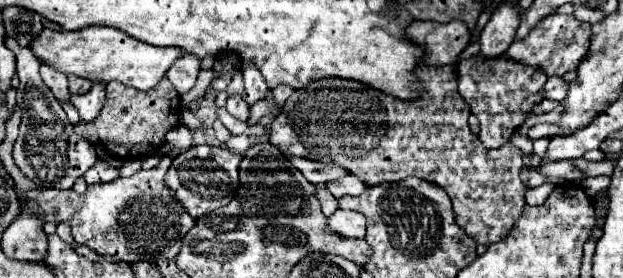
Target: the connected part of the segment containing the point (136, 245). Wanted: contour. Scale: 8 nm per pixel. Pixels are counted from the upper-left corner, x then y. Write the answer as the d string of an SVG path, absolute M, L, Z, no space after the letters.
M173 151L171 155L163 155L159 165L149 169L149 171L139 171L131 177L117 177L109 183L99 183L99 185L87 185L87 191L82 195L76 193L72 189L59 190L49 187L49 189L39 189L29 191L29 197L33 197L37 201L39 209L39 217L44 222L55 222L59 224L63 221L71 223L73 229L73 239L81 245L87 245L89 249L93 249L99 255L109 257L109 261L155 261L157 257L163 259L175 259L175 255L181 249L181 241L185 237L185 233L193 227L193 217L189 217L189 213L185 213L185 209L179 205L179 201L175 201L173 193L169 193L169 189L165 189L163 185L163 177L165 171L171 165L171 159L177 155L179 151Z

